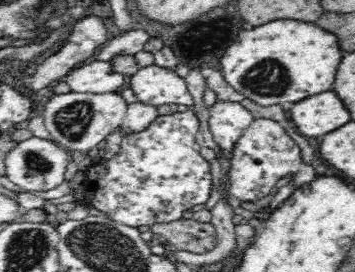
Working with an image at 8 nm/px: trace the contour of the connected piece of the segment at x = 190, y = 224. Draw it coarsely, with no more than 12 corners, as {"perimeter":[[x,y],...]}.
{"perimeter":[[177,219],[149,226],[168,247],[207,253],[216,246],[211,223]]}

